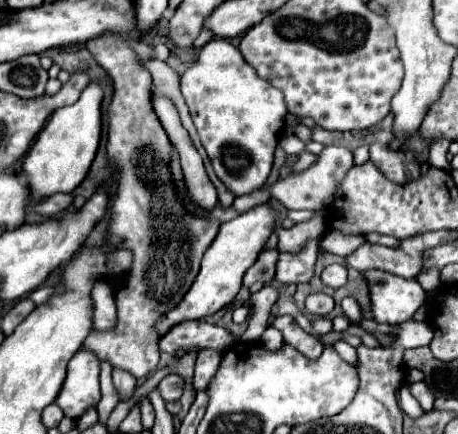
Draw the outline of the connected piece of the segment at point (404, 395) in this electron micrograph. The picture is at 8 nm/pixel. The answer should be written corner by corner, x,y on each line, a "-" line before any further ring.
403,384
403,388
399,390
399,406
401,406
401,410
403,410
407,416
411,416
411,418
419,418
419,416
423,414
419,402
411,396
407,384

